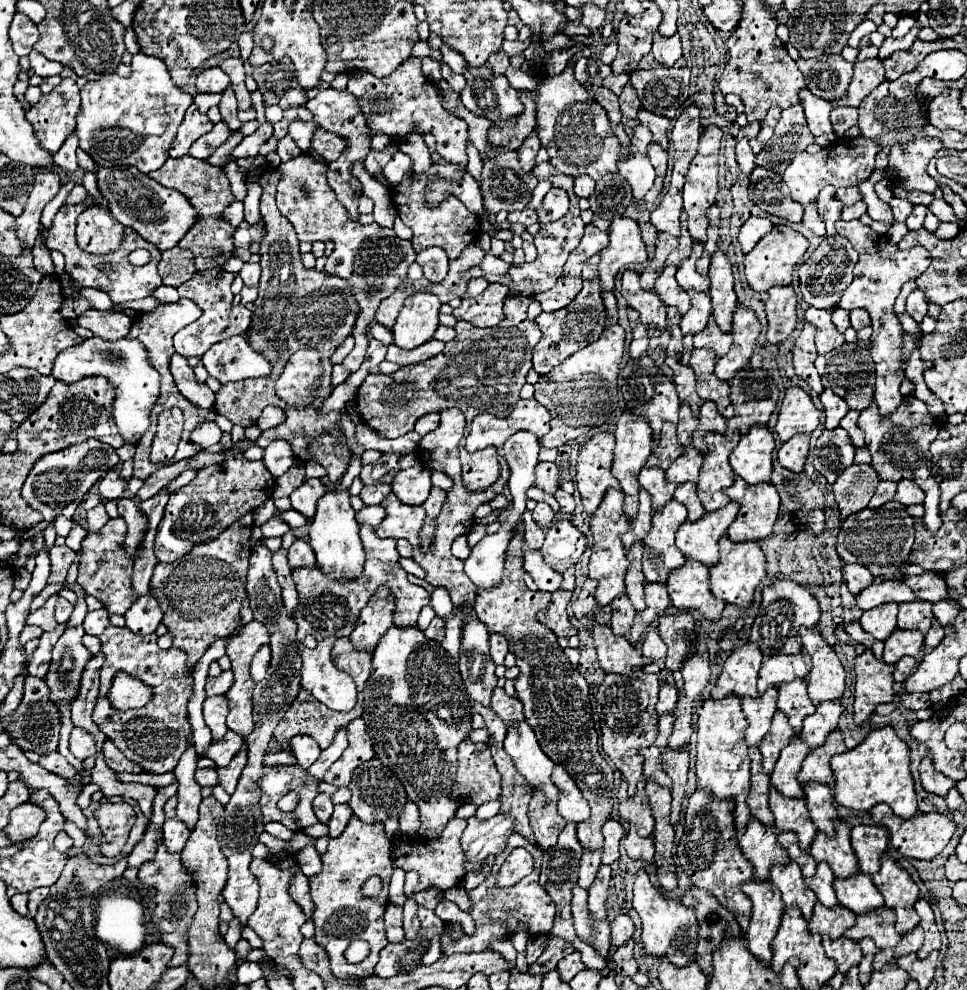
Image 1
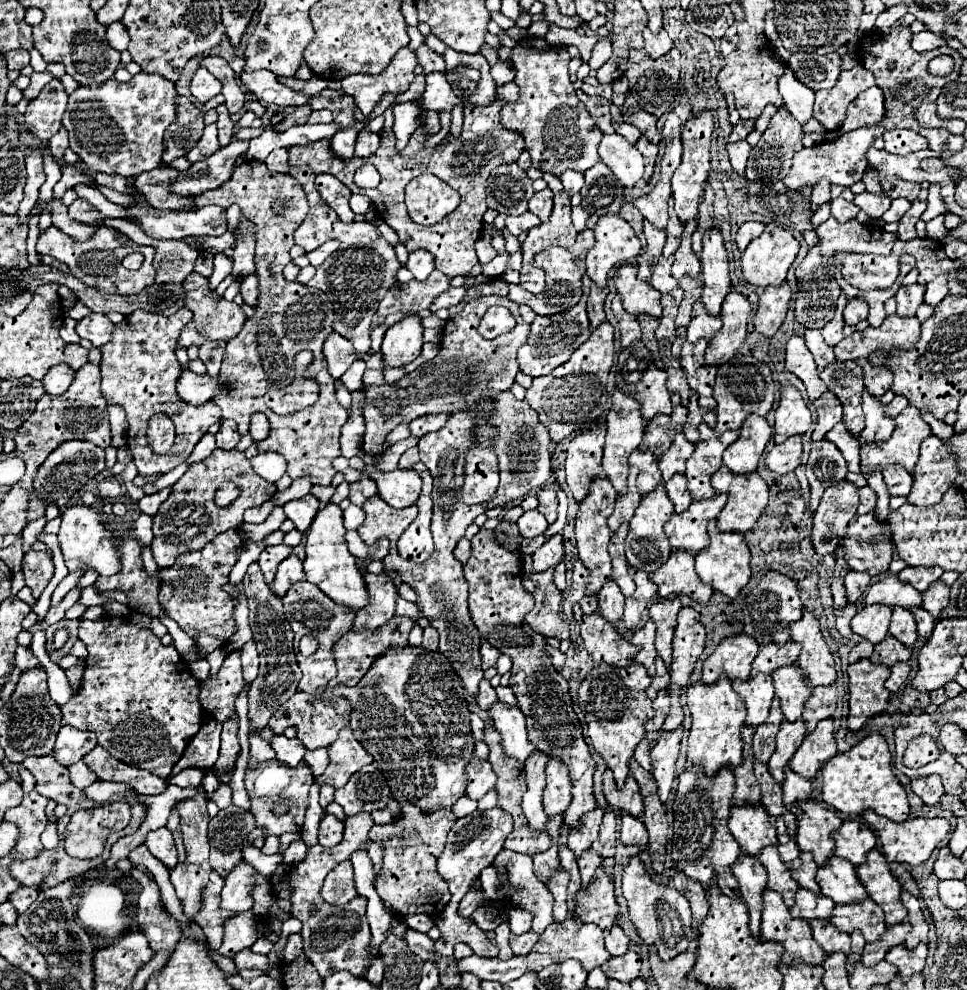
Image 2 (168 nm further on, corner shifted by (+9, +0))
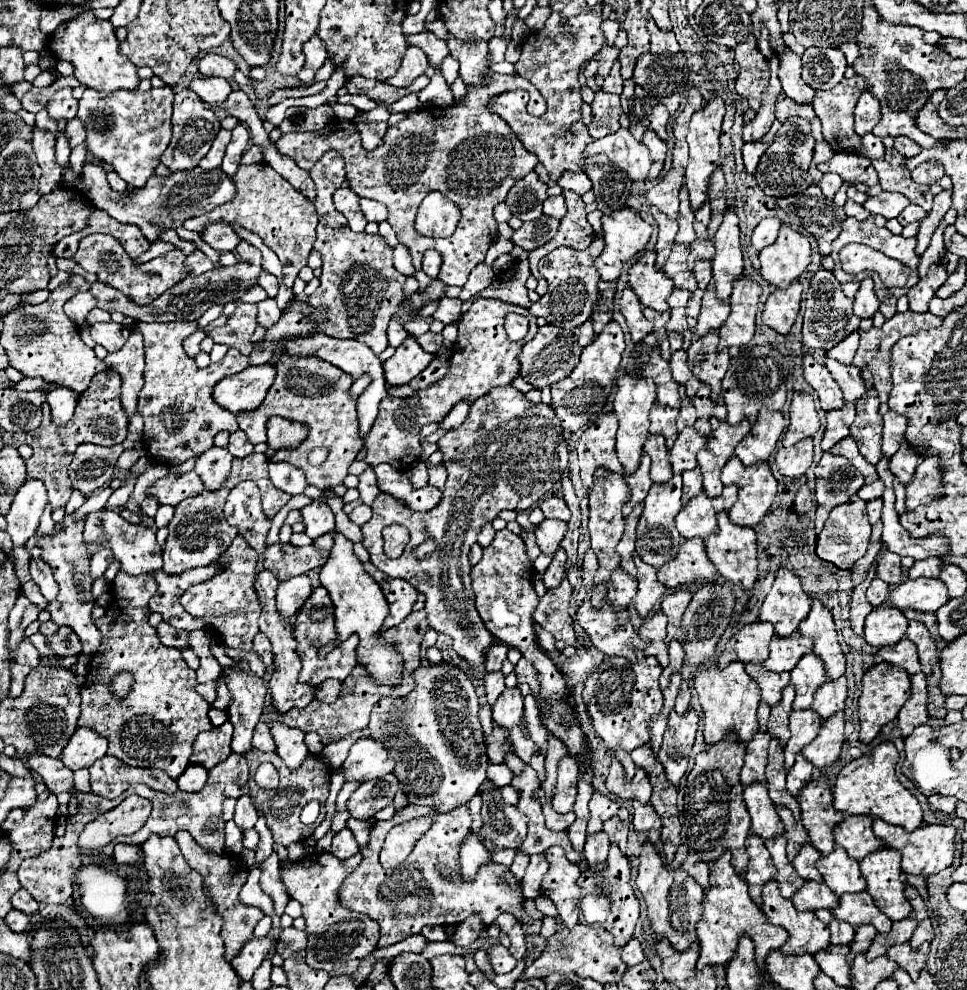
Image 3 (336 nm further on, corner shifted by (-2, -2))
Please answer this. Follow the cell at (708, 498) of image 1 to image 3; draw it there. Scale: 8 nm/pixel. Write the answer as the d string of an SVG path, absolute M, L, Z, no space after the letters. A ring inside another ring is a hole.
M711 419L711 435L707 437L707 445L697 453L697 461L703 471L703 491L709 497L719 497L723 491L723 483L719 479L721 469L749 429L749 419L743 419L739 425Z

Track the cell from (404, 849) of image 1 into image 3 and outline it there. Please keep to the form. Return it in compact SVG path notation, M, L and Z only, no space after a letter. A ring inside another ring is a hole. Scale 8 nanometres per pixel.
M407 805L387 821L377 821L371 827L369 843L361 847L363 861L359 867L343 881L339 891L339 901L343 907L359 911L369 915L373 921L381 927L381 939L377 943L377 949L389 947L397 941L403 941L409 935L421 933L425 925L459 925L471 915L481 915L481 923L487 927L491 925L501 913L511 913L519 919L525 933L525 945L527 945L527 967L541 957L545 951L547 939L539 935L541 921L531 919L523 911L523 891L521 891L521 879L517 879L509 867L489 861L477 871L477 877L473 881L465 881L461 875L459 865L459 847L463 845L465 837L471 831L471 815L467 805L459 805L451 809L449 813L437 813L433 807L421 807L421 805ZM429 815L433 819L431 829L419 839L415 849L411 851L411 857L397 869L385 871L379 863L379 851L385 841L387 831L393 825L405 823L415 817ZM443 873L453 873L451 879L447 879Z

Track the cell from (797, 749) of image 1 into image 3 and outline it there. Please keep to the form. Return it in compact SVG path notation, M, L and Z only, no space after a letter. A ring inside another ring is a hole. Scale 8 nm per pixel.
M813 709L791 711L791 739L785 745L785 767L791 769L795 755L817 737L821 727L821 717Z

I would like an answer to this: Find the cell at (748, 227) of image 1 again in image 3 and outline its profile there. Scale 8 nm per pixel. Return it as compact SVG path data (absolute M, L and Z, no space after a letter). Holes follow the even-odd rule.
M777 217L763 219L763 221L755 227L755 231L753 231L753 237L751 237L753 247L755 247L757 251L761 251L763 247L775 243L775 239L777 239L777 235L779 235L779 227L781 227L781 221L779 221Z

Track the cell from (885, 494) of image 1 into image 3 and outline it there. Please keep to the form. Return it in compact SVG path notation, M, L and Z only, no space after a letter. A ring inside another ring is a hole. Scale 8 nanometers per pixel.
M873 499L873 501L867 503L867 515L869 515L871 525L875 525L881 519L881 507L883 507L881 499Z

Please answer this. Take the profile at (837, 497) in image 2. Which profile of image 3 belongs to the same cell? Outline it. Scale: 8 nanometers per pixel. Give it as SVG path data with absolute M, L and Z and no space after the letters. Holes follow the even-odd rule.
M853 495L847 503L831 511L823 531L817 535L817 555L823 561L837 565L839 569L851 569L853 563L867 553L869 539L871 539L871 523L867 521L865 503L857 495Z

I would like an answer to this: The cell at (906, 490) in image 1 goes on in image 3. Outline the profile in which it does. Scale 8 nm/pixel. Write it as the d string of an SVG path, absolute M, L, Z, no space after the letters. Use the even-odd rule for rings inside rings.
M901 441L899 445L899 451L891 457L891 473L901 481L901 483L909 483L913 479L913 473L915 473L915 467L921 463L921 457L909 449L909 445L905 441Z

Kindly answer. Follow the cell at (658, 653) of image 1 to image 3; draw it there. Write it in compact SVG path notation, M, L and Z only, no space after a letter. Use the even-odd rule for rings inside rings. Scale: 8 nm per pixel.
M657 611L655 615L651 615L651 617L645 621L645 625L643 625L643 631L641 631L643 639L655 641L655 639L659 639L659 635L665 635L665 625L667 625L665 619L667 619L667 617L665 617L661 611Z

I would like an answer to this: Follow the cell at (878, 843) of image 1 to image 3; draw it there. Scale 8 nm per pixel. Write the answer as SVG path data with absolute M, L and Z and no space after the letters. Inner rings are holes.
M847 815L839 825L833 827L835 843L845 847L849 857L861 861L869 853L885 847L871 829L873 819L869 815Z

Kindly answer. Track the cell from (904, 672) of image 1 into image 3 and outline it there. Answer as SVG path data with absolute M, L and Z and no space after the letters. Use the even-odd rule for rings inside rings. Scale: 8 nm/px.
M917 673L911 675L911 699L901 707L899 711L899 729L903 739L907 739L915 727L925 723L925 707L927 707L927 683L925 683L925 675Z

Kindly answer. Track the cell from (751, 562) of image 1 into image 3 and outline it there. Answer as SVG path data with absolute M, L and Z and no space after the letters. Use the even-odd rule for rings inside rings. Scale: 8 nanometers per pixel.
M727 511L717 513L717 533L705 539L707 557L717 567L717 571L733 583L751 589L757 581L757 545L755 545L755 531L751 527L741 527L731 523Z

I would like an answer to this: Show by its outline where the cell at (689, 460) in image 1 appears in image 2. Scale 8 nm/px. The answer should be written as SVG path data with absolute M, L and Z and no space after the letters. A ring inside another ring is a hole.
M678 433L672 439L670 449L658 461L658 467L660 467L660 473L662 473L664 481L668 481L676 473L684 473L686 471L686 461L692 453L694 453L694 445L682 433Z

